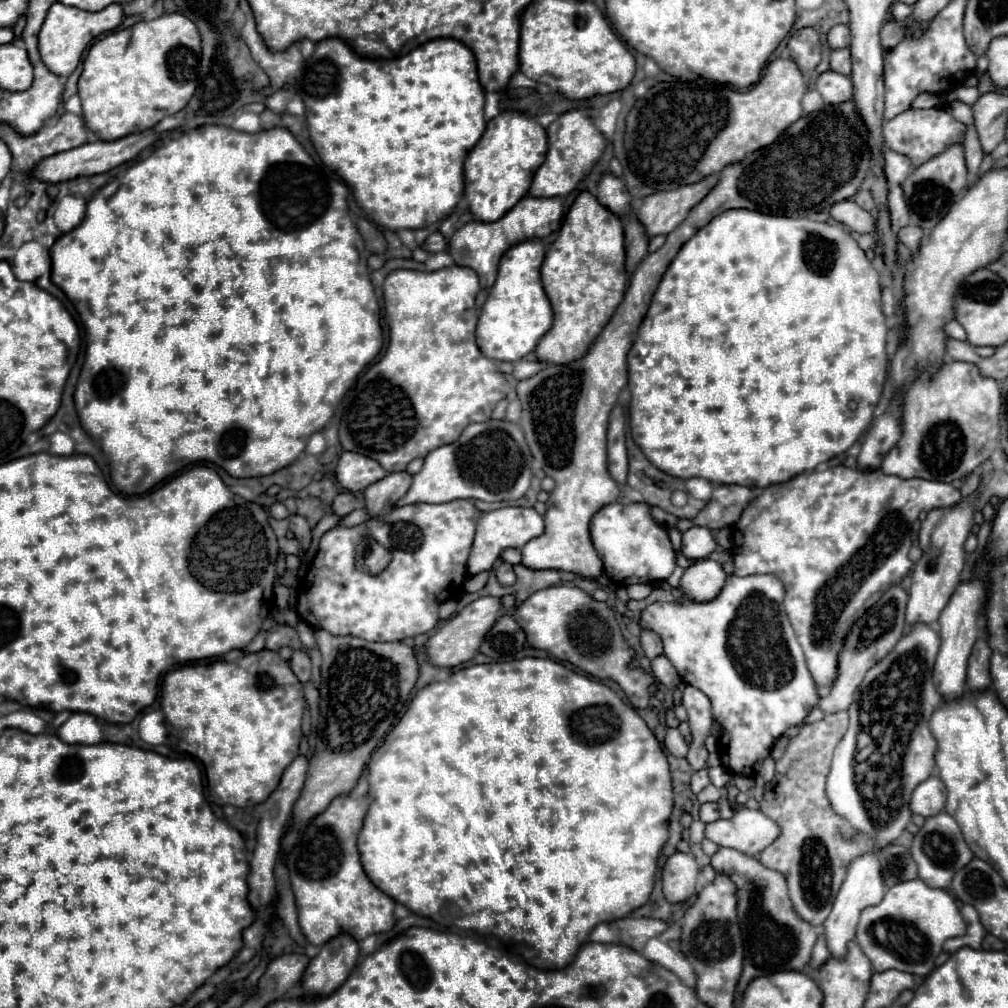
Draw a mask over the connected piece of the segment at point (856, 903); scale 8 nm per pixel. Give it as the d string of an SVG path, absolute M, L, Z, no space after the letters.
M864 854L856 860L850 862L848 866L848 876L840 888L840 894L834 902L834 908L830 912L830 916L826 918L826 922L822 924L824 928L824 936L826 936L826 946L830 950L830 954L834 958L842 958L848 952L848 944L854 940L856 934L856 926L858 926L858 916L862 914L862 908L868 908L870 904L878 904L878 900L882 900L884 896L884 882L880 876L880 864L878 864L878 856L872 854Z

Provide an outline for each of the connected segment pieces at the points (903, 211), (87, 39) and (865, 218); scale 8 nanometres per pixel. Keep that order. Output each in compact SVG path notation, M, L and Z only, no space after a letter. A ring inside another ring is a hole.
M900 186L890 188L890 192L888 192L888 210L890 210L890 218L892 218L894 228L908 226L908 208L906 208L904 194L902 194Z
M56 2L50 10L48 16L42 24L42 30L38 34L38 50L42 56L42 62L46 64L46 68L58 76L70 76L76 66L80 64L82 52L86 50L88 44L92 44L92 40L100 34L112 32L122 24L124 12L120 4L110 4L108 8L100 10L100 12L84 12L72 6L66 6L62 2Z
M842 200L830 208L830 216L836 222L846 224L852 232L864 234L864 232L874 232L876 228L876 218L874 214L862 210L854 200Z

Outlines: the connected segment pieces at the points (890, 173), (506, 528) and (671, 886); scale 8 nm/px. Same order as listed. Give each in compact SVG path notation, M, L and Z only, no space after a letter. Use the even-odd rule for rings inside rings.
M884 150L884 174L888 184L900 184L912 172L912 162L900 152Z
M506 506L506 508L486 512L478 522L476 538L474 538L474 544L472 544L470 558L468 558L468 572L478 574L482 570L490 570L492 564L496 562L496 558L500 558L502 550L522 548L532 538L542 536L544 528L546 528L544 516L540 516L534 508L510 508L510 506Z
M676 852L662 868L662 892L668 902L684 902L696 892L698 864L692 854Z

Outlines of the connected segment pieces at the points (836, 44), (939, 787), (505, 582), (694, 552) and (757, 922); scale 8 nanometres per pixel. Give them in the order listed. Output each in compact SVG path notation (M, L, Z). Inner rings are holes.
M838 24L828 32L830 48L846 48L850 46L850 28L846 24Z
M930 776L922 784L918 784L916 790L912 792L912 798L910 798L912 814L930 818L930 816L936 816L938 812L942 812L944 806L946 806L946 788L944 788L942 780L934 778L934 776Z
M502 564L498 570L496 570L496 578L502 586L512 586L516 584L516 574L512 570L512 564Z
M692 526L682 534L682 554L690 560L702 560L716 550L712 530L704 526Z
M718 848L710 864L716 872L728 874L738 886L738 918L744 938L744 970L738 994L742 994L746 984L756 976L778 970L806 970L818 934L794 912L788 898L786 878L780 872L762 866L754 856L746 856L734 848Z

